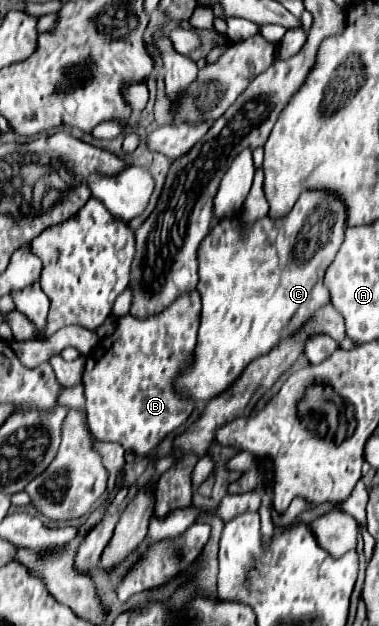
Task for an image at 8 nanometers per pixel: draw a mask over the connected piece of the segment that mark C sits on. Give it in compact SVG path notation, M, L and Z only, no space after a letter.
M308 190L302 192L292 212L284 218L272 220L266 216L252 224L248 232L240 232L238 218L224 218L210 230L198 248L198 292L202 302L198 344L192 362L186 364L174 380L176 394L192 398L198 406L210 402L214 396L222 394L252 360L268 354L280 340L298 334L308 318L330 304L330 294L322 278L342 244L344 222L346 208L338 198L328 192Z

